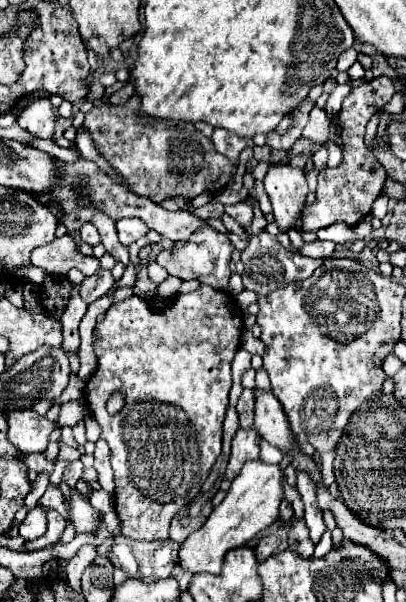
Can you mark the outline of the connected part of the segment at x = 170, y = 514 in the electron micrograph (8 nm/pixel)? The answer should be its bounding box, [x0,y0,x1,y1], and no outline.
[86,284,244,542]

